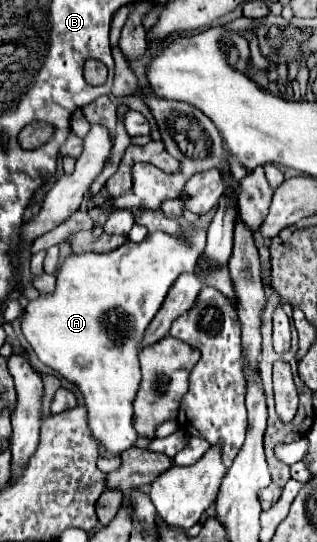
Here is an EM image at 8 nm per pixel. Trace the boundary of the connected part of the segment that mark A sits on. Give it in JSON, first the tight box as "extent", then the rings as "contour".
{"extent":[23,228,207,456],"contour":[[[189,228],[181,236],[167,232],[153,232],[143,242],[129,242],[121,248],[105,254],[87,252],[81,256],[69,256],[59,272],[55,292],[49,296],[39,296],[31,300],[23,314],[23,334],[33,346],[39,360],[53,368],[59,376],[75,382],[85,398],[89,410],[89,430],[93,438],[113,456],[121,454],[127,448],[133,448],[137,442],[137,430],[133,426],[133,398],[139,388],[139,342],[163,304],[171,284],[181,274],[191,274],[197,266],[197,260],[207,244],[205,228]]]}

